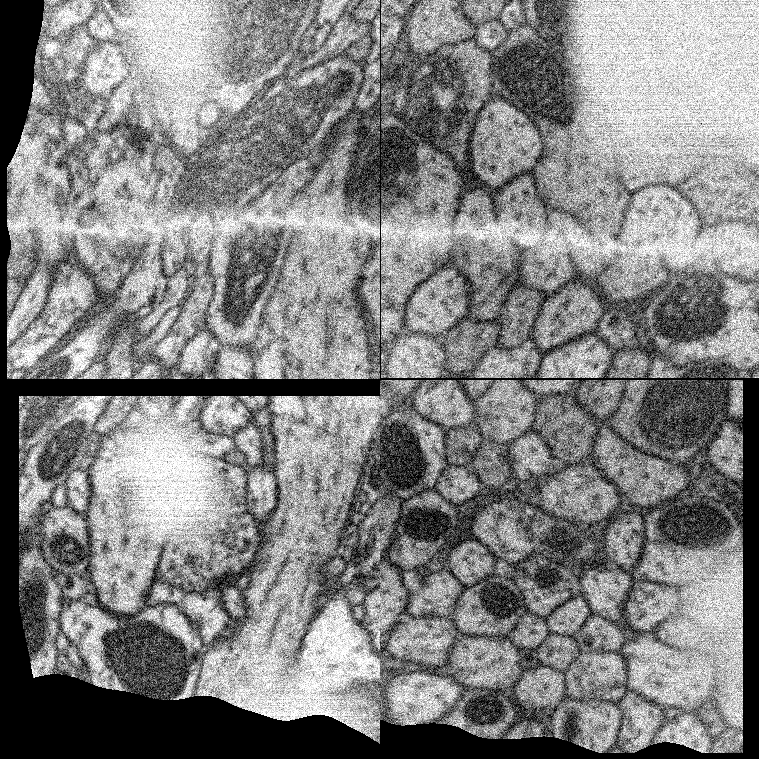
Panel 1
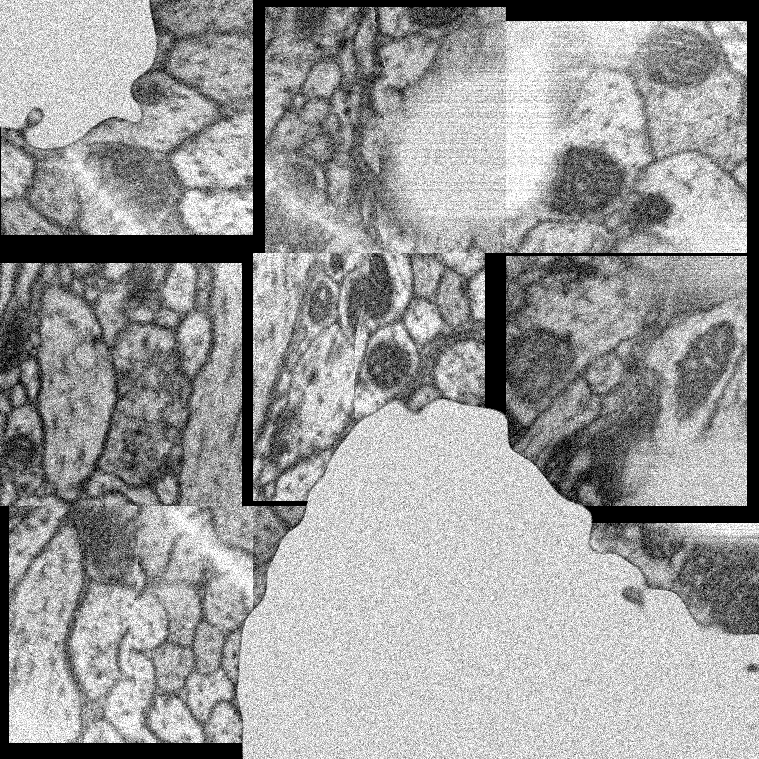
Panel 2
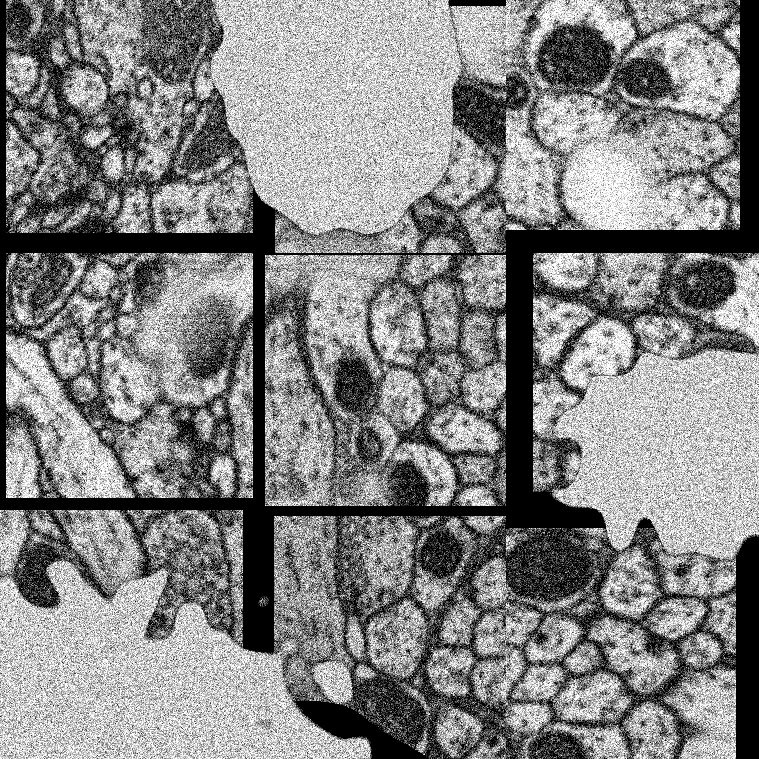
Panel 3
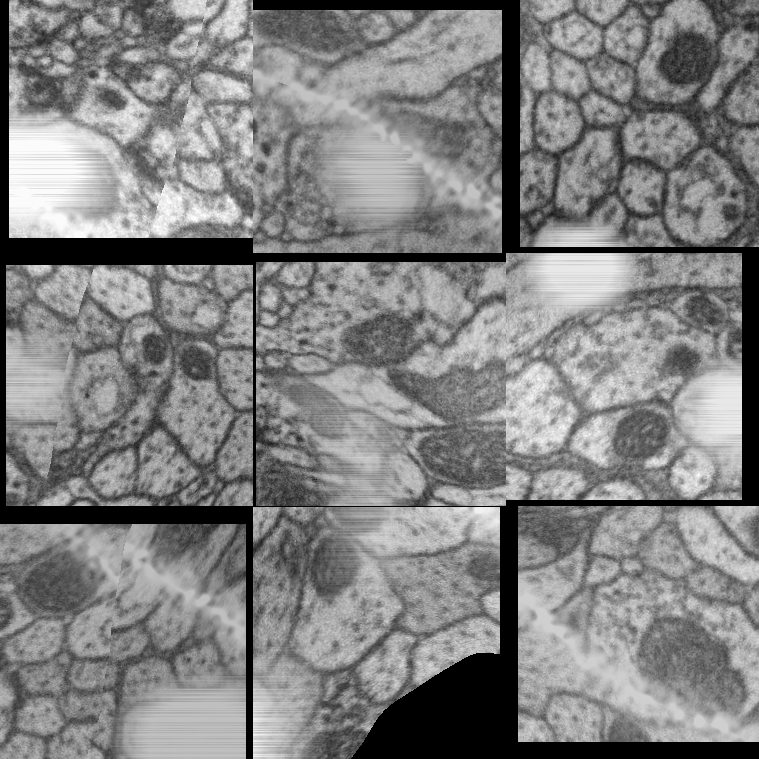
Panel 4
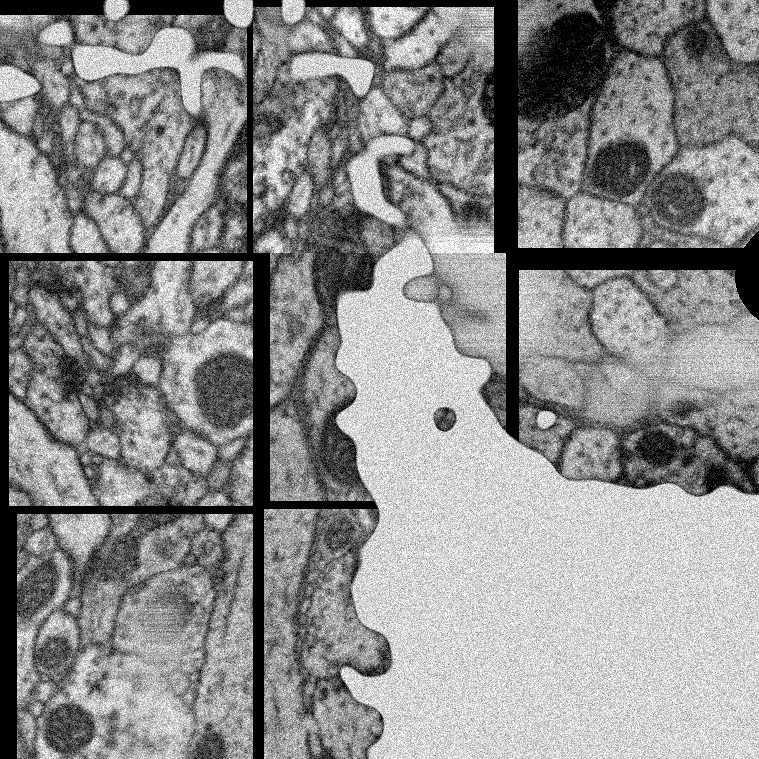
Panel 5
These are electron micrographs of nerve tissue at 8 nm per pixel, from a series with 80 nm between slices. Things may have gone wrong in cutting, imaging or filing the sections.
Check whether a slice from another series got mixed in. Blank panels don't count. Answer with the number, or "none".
none

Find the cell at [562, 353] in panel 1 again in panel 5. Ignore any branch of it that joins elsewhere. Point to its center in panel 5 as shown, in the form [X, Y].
[591, 459]

